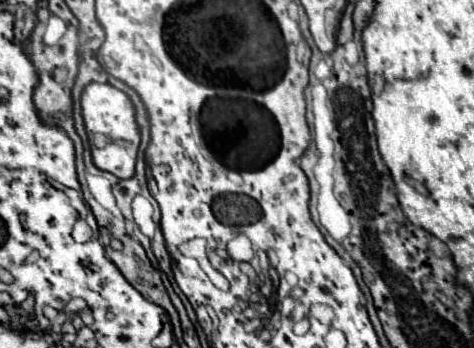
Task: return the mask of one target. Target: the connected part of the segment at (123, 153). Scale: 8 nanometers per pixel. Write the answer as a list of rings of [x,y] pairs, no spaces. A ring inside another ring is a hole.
[[[90,83],[82,93],[82,115],[88,131],[94,165],[118,179],[130,179],[136,171],[136,157],[140,147],[140,129],[136,123],[136,109],[124,91],[108,83]]]

